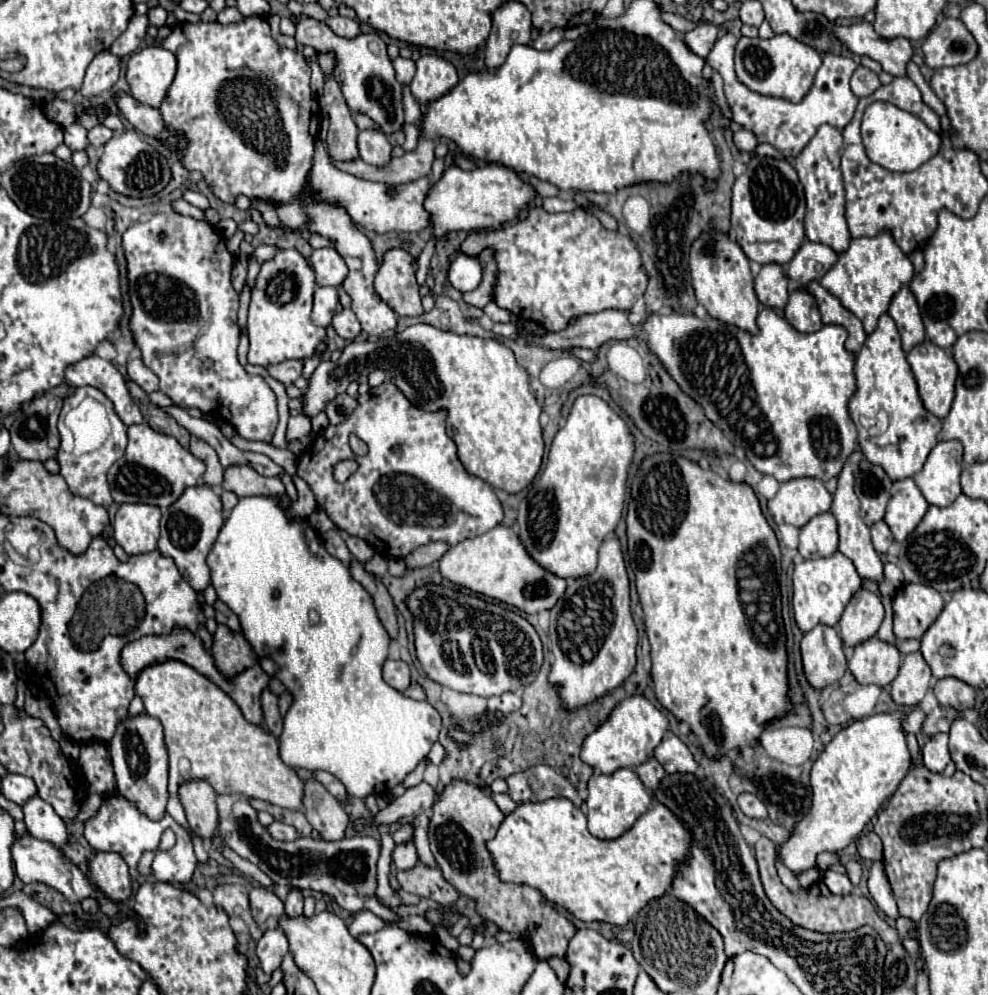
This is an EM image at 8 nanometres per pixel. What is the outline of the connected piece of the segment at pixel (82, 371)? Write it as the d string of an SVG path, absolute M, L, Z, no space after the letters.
M96 354L86 356L80 362L68 366L64 372L64 384L70 388L94 386L94 388L102 390L108 396L108 400L114 404L116 414L120 416L120 420L126 426L144 422L138 406L134 404L134 400L128 394L126 380L122 378L122 374L116 370L116 366L112 362L102 360Z

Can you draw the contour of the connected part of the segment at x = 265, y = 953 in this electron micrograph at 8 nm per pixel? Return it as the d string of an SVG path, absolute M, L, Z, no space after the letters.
M278 928L266 930L264 936L256 942L256 956L266 974L272 974L280 966L286 952L288 952L288 942L282 930Z

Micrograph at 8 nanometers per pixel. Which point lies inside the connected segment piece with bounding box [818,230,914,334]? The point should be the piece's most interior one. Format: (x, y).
(865, 277)

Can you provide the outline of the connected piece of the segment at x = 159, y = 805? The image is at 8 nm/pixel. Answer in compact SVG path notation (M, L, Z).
M142 714L138 718L126 718L112 742L110 742L110 756L116 772L118 794L132 802L144 816L150 820L160 820L166 814L168 794L168 752L164 746L164 730L156 718Z

